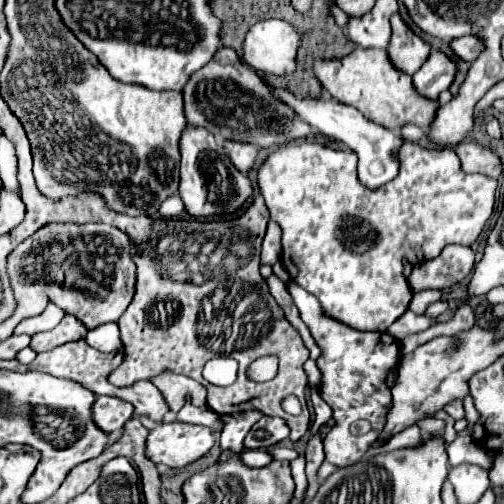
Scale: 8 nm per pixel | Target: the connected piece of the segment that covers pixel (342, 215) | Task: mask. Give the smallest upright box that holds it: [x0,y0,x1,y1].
[257,141,497,332]

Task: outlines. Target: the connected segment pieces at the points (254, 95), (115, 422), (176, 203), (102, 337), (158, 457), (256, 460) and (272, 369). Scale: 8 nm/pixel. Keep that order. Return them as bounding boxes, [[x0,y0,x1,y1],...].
[[183,48,313,148],[93,396,133,434],[159,194,183,220],[85,322,123,352],[147,422,215,468],[243,450,273,466],[248,355,278,382]]

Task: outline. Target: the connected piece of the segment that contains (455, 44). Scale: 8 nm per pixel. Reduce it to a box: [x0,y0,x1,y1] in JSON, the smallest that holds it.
[451,36,483,62]

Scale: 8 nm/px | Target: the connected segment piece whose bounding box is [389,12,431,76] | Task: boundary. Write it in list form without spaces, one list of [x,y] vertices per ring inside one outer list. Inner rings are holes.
[[[399,12],[391,16],[393,24],[393,40],[389,44],[389,58],[393,58],[393,64],[401,68],[403,72],[409,72],[413,76],[417,68],[427,60],[431,52],[431,44],[421,40],[401,18]]]

